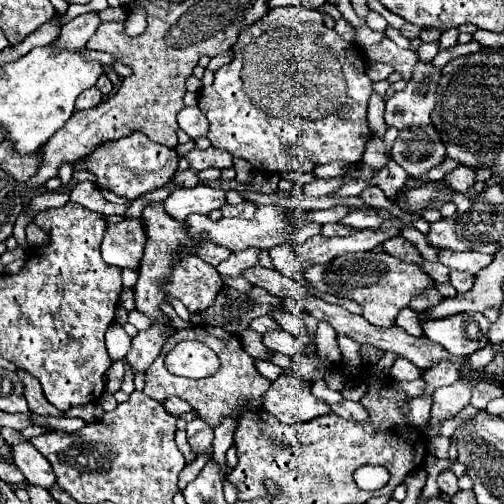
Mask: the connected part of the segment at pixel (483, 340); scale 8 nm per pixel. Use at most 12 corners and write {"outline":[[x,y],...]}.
{"outline":[[481,312],[423,322],[423,334],[457,356],[489,344]]}

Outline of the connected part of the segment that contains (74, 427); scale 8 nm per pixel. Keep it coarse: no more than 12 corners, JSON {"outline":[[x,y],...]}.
{"outline":[[33,416],[33,424],[53,430],[77,432],[85,426],[81,418],[49,418]]}

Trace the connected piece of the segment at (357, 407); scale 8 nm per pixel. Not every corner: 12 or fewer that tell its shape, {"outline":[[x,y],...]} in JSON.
{"outline":[[343,400],[329,408],[347,420],[367,420],[361,402]]}

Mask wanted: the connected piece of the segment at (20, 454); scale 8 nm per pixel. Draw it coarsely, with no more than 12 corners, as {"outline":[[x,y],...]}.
{"outline":[[29,442],[13,446],[15,466],[41,488],[55,484],[49,460]]}

